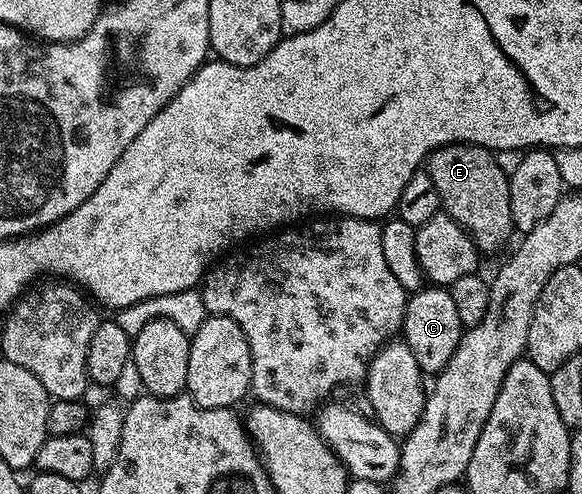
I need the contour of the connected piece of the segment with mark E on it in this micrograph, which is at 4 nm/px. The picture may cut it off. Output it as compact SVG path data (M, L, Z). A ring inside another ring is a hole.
M451 144L428 155L426 170L438 190L443 215L454 218L468 231L480 254L496 252L514 236L510 214L509 173L503 172L497 157L476 144Z

